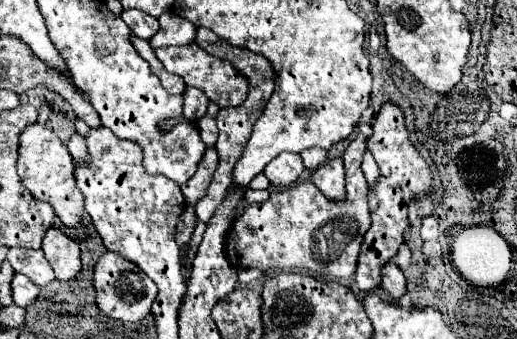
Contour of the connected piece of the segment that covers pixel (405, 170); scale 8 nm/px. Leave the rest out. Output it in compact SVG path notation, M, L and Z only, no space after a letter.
M390 103L382 105L380 113L372 119L372 129L374 133L368 137L366 147L380 167L380 181L372 189L378 197L378 207L372 213L372 227L364 235L358 255L358 267L354 273L354 281L360 291L374 291L376 287L380 287L382 265L398 253L398 247L404 241L404 229L408 227L408 205L412 203L412 199L418 199L418 195L430 193L432 187L430 167L410 143L400 107Z

